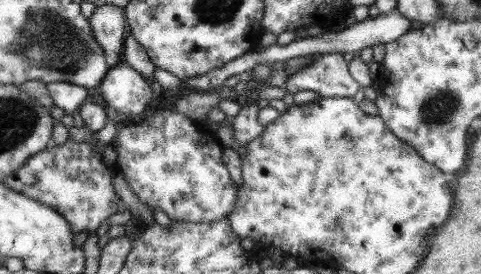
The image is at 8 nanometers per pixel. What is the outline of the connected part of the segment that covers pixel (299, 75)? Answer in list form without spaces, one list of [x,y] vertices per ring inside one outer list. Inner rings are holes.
[[[339,52],[313,57],[311,64],[288,76],[284,84],[289,95],[299,90],[311,90],[321,98],[351,99],[359,89],[357,82],[349,75],[348,63]]]

